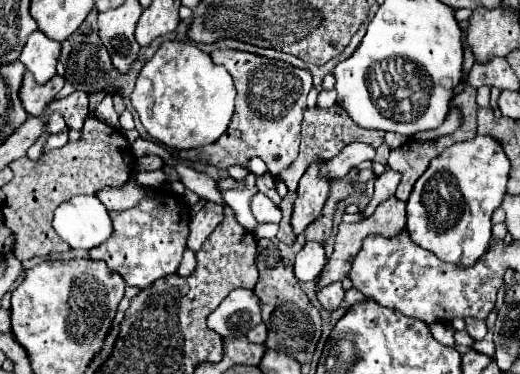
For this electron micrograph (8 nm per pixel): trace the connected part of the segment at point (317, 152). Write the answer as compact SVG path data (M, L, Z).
M334 105L334 107L330 107L330 109L318 109L318 107L306 109L304 121L302 121L302 133L304 133L304 139L302 139L302 145L300 145L300 155L294 159L294 163L292 163L290 167L286 167L286 169L282 171L282 175L276 177L278 181L284 181L286 187L288 187L288 191L292 191L292 193L296 193L298 181L300 181L300 177L304 175L306 167L308 167L314 159L320 159L320 157L326 155L326 153L324 153L324 147L340 147L340 151L342 151L344 145L354 143L354 141L362 141L362 143L368 143L368 145L372 145L372 147L376 149L376 147L380 147L380 145L384 143L384 133L382 133L382 131L370 131L370 129L358 127L358 125L350 119L350 115L346 115L346 111L342 111L342 107L338 107L338 105Z

